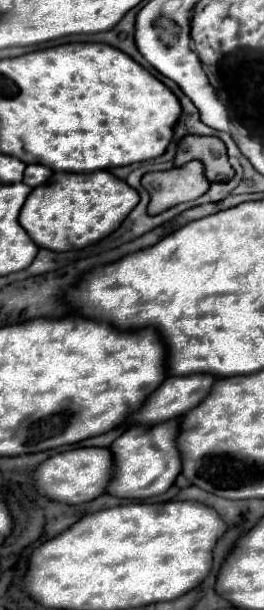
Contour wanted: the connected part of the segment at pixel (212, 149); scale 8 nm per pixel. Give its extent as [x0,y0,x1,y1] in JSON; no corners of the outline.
[175,136,235,182]

